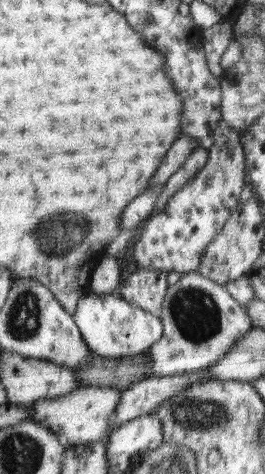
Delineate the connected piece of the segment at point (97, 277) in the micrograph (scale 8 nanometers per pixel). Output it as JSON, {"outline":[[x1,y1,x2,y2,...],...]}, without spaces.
{"outline":[[103,255,94,265,90,276,90,291,95,294,113,294,121,283,121,261,115,256]]}

